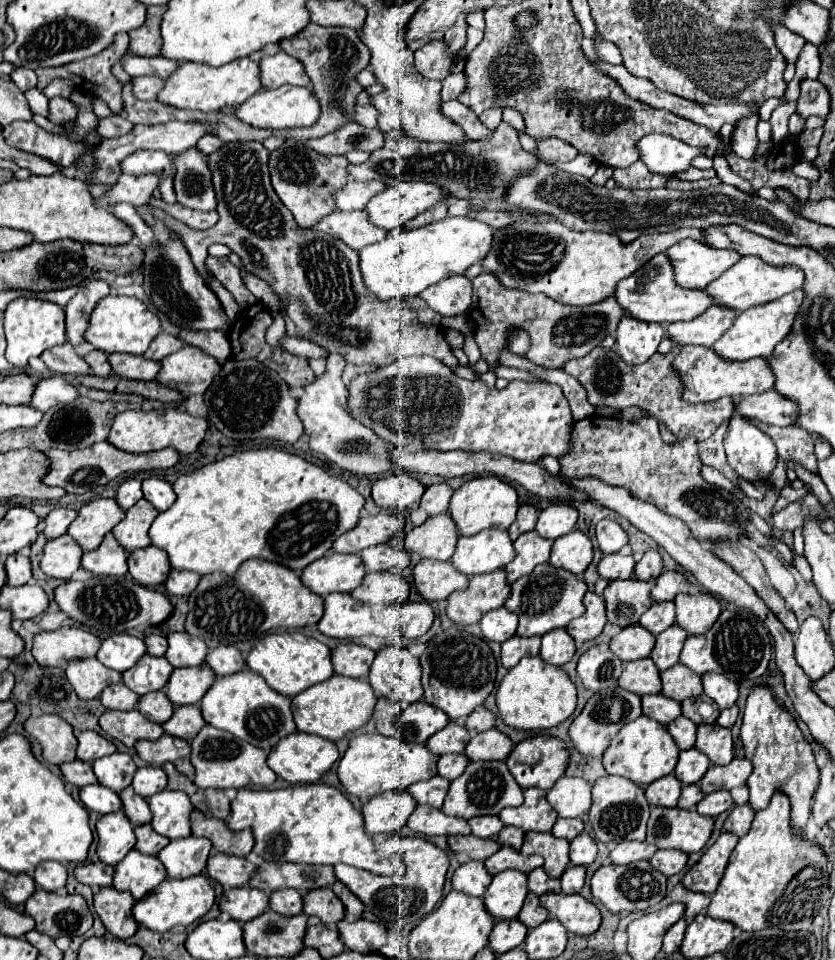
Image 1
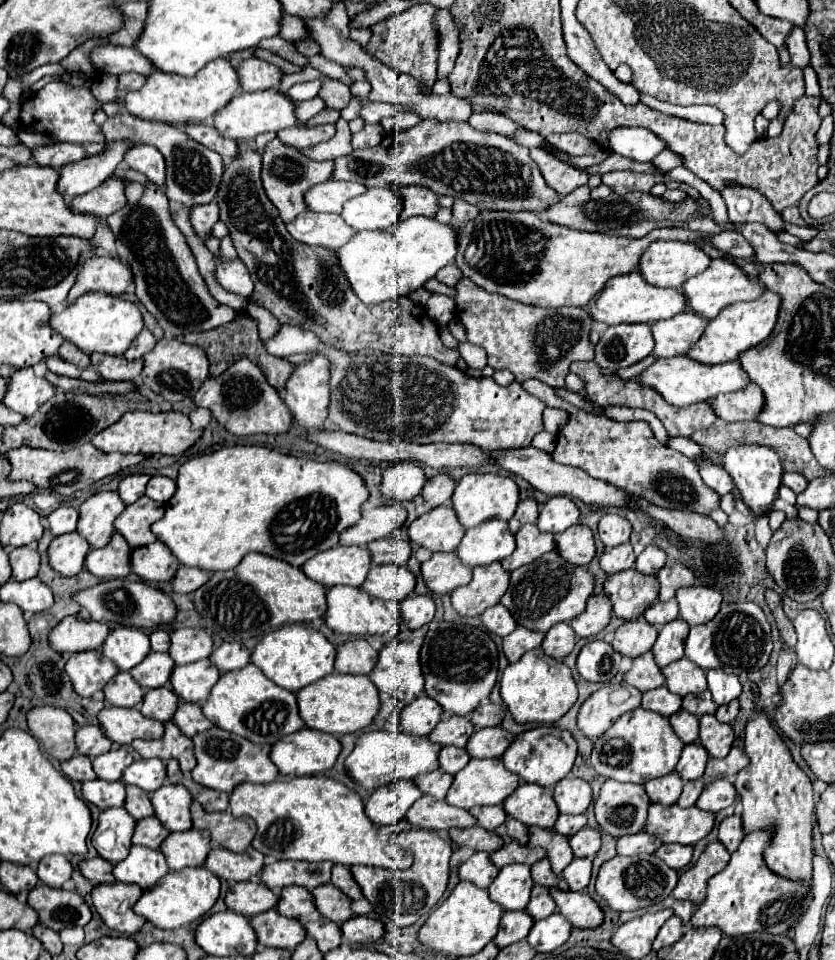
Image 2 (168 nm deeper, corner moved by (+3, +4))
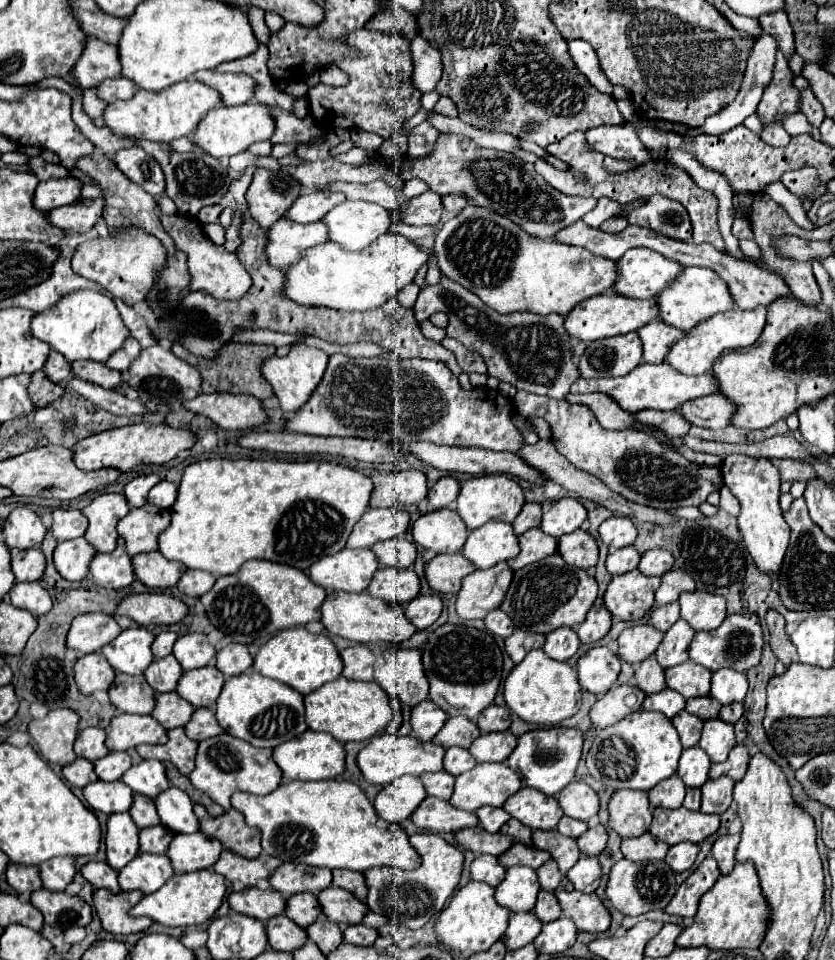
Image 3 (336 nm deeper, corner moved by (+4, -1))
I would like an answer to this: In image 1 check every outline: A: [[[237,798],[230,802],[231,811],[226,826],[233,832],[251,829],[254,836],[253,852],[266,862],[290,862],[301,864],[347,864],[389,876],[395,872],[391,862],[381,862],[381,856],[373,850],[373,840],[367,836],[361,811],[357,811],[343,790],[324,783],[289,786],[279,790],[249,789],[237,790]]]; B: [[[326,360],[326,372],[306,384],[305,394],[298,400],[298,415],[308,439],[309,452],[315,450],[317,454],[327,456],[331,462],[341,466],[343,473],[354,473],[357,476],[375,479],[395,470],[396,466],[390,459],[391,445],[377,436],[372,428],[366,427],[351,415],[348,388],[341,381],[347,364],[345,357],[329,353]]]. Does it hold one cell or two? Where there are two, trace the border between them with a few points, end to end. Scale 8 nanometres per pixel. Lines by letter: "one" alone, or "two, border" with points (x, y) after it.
A: one
B: one

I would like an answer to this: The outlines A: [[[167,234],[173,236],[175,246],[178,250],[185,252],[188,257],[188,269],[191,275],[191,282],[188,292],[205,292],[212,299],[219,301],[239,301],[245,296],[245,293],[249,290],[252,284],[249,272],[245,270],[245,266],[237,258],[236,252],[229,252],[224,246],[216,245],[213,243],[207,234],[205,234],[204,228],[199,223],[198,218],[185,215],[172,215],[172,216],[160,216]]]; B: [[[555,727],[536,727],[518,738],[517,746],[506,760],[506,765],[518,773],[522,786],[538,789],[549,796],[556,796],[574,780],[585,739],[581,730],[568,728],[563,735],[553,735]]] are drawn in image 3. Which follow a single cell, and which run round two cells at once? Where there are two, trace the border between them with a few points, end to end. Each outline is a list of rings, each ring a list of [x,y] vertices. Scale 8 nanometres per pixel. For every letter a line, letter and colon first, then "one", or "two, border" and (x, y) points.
A: one
B: one

